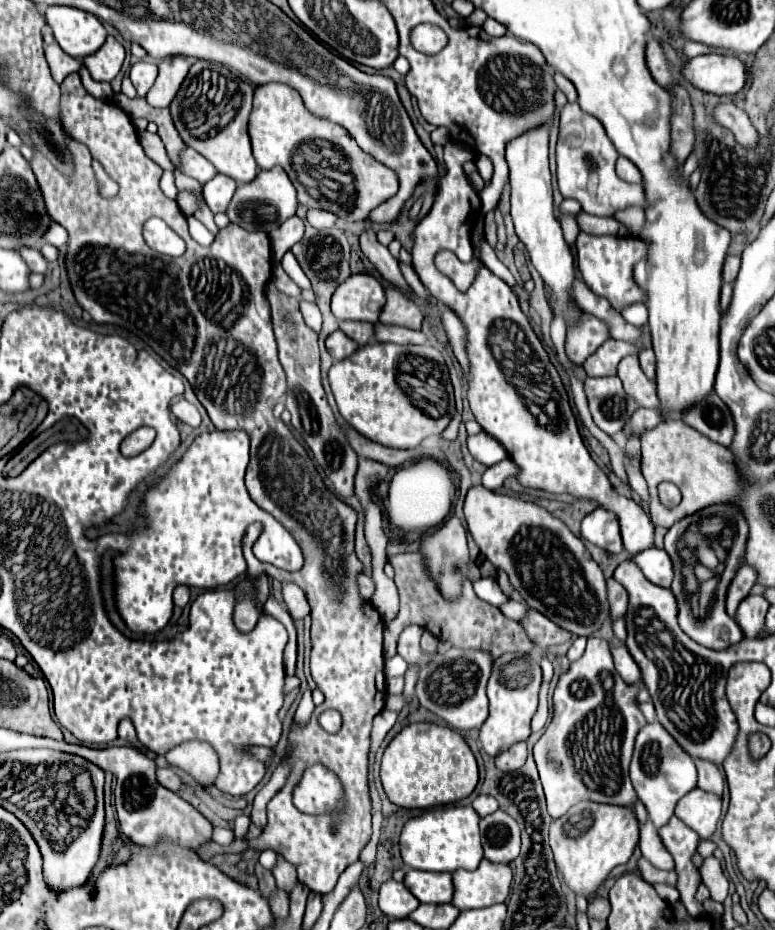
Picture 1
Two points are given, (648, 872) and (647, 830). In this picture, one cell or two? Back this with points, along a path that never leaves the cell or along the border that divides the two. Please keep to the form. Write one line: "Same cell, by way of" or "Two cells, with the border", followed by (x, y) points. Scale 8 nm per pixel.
Two cells, with the border (642, 857), (645, 857), (653, 866), (656, 866), (656, 868)

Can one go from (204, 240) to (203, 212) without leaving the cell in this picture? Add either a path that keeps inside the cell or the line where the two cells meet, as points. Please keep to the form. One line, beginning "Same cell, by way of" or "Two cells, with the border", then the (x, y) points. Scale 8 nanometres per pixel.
Two cells, with the border (193, 215), (195, 218), (197, 218), (197, 220), (199, 220), (199, 222), (202, 222), (215, 236)

